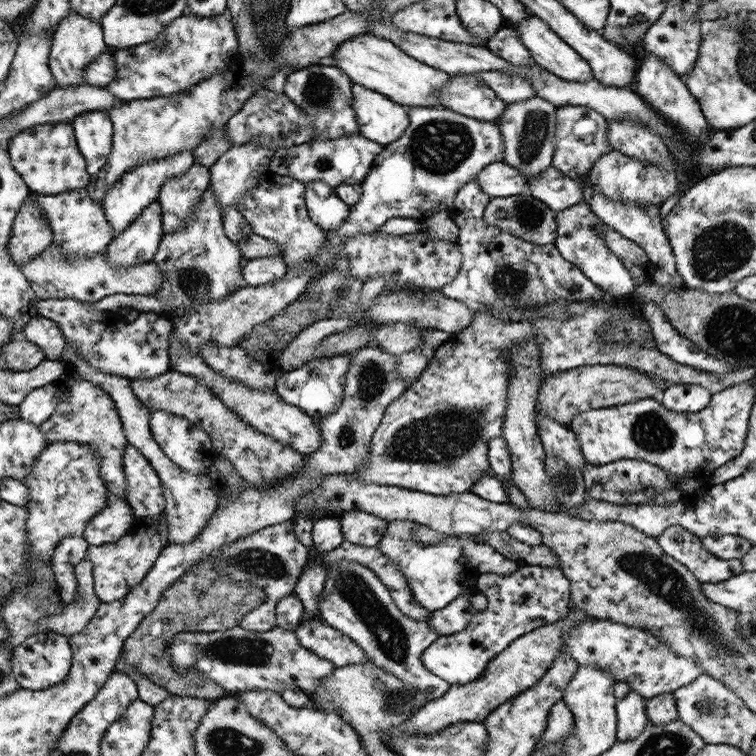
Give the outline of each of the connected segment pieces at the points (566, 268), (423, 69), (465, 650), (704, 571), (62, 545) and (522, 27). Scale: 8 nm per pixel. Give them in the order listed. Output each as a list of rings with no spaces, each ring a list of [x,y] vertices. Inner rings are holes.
[[[476,180],[470,181],[470,183],[462,186],[460,191],[456,194],[456,198],[453,203],[453,207],[448,212],[452,221],[459,227],[459,240],[458,244],[460,246],[460,252],[462,254],[462,266],[458,271],[458,274],[454,277],[454,280],[450,282],[450,284],[446,284],[441,288],[441,292],[447,296],[448,298],[452,298],[454,300],[459,300],[463,302],[467,308],[470,308],[470,311],[478,311],[482,309],[482,307],[532,307],[535,304],[538,306],[549,305],[550,307],[553,305],[558,305],[564,301],[581,301],[584,299],[592,299],[593,301],[602,300],[604,297],[608,296],[608,293],[604,288],[601,288],[597,284],[594,284],[578,267],[575,267],[574,264],[567,262],[562,258],[562,256],[558,253],[558,249],[556,249],[556,245],[552,244],[544,244],[544,245],[536,245],[533,243],[528,243],[520,238],[516,238],[516,236],[511,236],[508,232],[504,232],[503,230],[499,230],[498,228],[488,226],[484,223],[484,210],[486,210],[486,206],[491,202],[491,198],[484,194],[480,189],[480,186],[477,184]]]
[[[367,32],[345,40],[334,52],[334,58],[337,67],[341,68],[353,83],[379,92],[407,109],[412,106],[440,106],[439,92],[452,77],[447,72],[408,56],[388,39]]]
[[[520,565],[516,572],[508,576],[488,573],[480,574],[476,580],[478,592],[482,593],[488,601],[486,610],[476,613],[464,630],[452,633],[450,636],[439,636],[426,648],[426,652],[422,652],[422,665],[426,671],[442,678],[451,686],[474,683],[474,680],[478,680],[478,676],[486,672],[488,664],[491,664],[494,657],[504,652],[513,640],[535,628],[565,617],[567,610],[572,606],[570,581],[558,567]]]
[[[671,526],[667,528],[660,536],[657,536],[656,540],[668,556],[684,564],[700,582],[719,583],[743,571],[741,559],[728,560],[714,556],[714,554],[709,553],[703,547],[700,538],[694,536],[689,530],[680,526]]]
[[[69,536],[60,539],[51,558],[53,571],[56,574],[58,596],[66,608],[74,602],[78,594],[78,583],[74,574],[74,567],[78,563],[86,562],[89,544],[84,537]]]
[[[528,11],[529,16],[523,18],[523,22],[513,26],[517,30],[521,41],[531,52],[533,59],[543,69],[554,73],[562,80],[570,82],[586,82],[593,79],[593,70],[591,66],[584,60],[570,45],[566,44],[553,30],[547,27],[547,24],[537,16]]]

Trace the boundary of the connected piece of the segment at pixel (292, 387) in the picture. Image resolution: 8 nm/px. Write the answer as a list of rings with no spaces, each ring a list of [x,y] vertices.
[[[352,353],[307,358],[296,370],[280,374],[274,390],[284,402],[301,408],[308,416],[318,421],[340,408],[345,389],[345,376],[351,360]]]

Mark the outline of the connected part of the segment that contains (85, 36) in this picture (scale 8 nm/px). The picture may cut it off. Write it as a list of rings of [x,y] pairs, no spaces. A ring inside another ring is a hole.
[[[71,12],[57,25],[52,34],[53,46],[50,47],[49,67],[52,69],[58,88],[68,88],[77,84],[87,84],[86,70],[98,55],[106,52],[104,29],[99,22]]]

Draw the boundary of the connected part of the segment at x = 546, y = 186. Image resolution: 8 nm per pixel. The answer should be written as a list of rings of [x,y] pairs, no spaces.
[[[550,165],[530,182],[532,196],[544,202],[554,212],[574,207],[583,202],[583,185]]]

